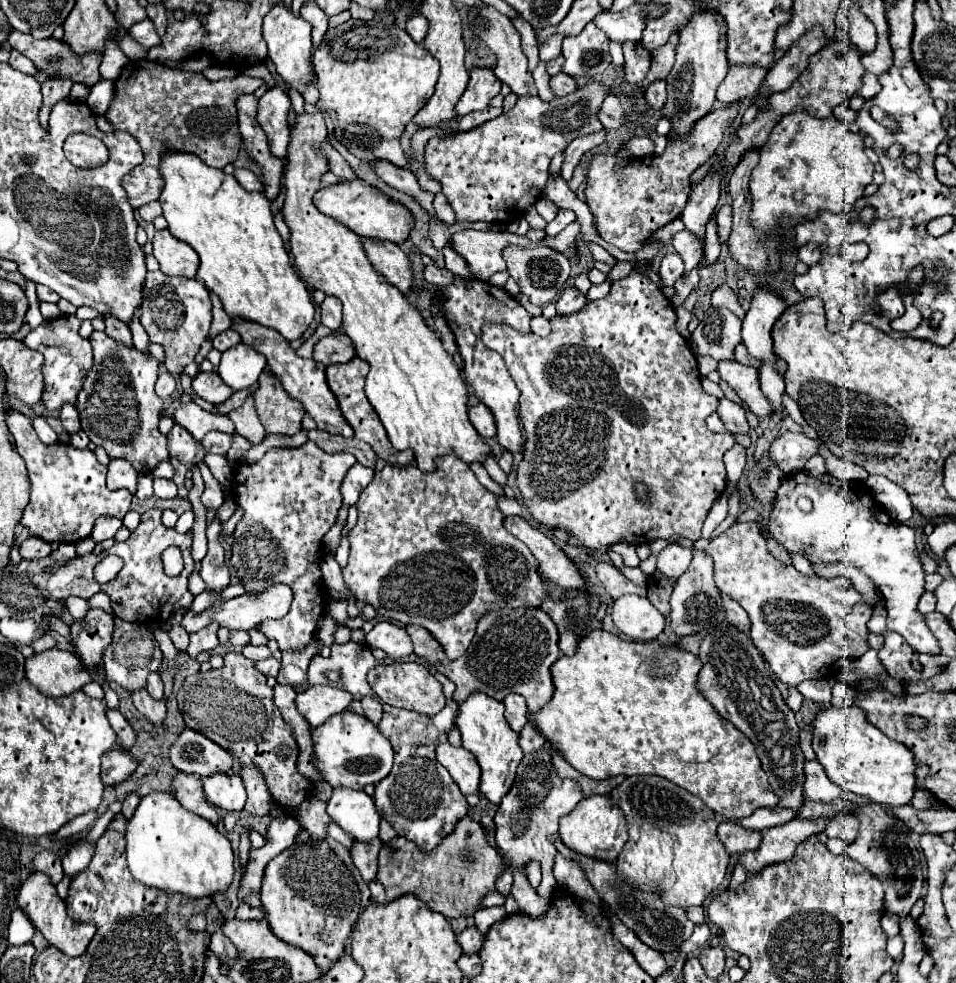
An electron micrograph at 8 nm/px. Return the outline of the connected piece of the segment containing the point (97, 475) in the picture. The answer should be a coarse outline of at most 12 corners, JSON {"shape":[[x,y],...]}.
{"shape":[[6,413],[32,481],[20,525],[76,543],[98,517],[122,519],[132,493],[106,487],[90,449],[42,443]]}

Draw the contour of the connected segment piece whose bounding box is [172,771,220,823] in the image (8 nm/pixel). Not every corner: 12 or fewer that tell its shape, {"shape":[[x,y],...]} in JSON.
{"shape":[[186,773],[172,779],[172,795],[188,809],[218,823],[202,779]]}

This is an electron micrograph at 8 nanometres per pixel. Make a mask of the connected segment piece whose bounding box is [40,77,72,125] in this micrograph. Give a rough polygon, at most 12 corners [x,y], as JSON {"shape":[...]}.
{"shape":[[62,77],[42,81],[42,125],[48,121],[50,105],[70,95],[72,81]]}

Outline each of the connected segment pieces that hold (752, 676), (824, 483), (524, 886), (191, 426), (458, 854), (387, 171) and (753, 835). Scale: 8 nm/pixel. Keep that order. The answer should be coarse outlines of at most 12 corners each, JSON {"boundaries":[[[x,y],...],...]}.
{"boundaries":[[[720,623],[698,689],[754,743],[776,807],[800,813],[794,711],[756,645]],[[786,475],[770,533],[812,563],[848,561],[918,653],[916,531],[830,475]],[[522,867],[512,869],[512,897],[518,907],[540,917],[548,901],[540,901]],[[194,401],[174,411],[174,421],[196,441],[208,431],[234,433],[226,415],[208,413]],[[466,815],[438,849],[384,843],[388,901],[414,895],[446,919],[474,915],[504,869]],[[386,161],[372,169],[390,187],[414,197],[438,219],[434,195],[418,185],[410,169],[398,169]],[[734,821],[718,825],[718,837],[730,855],[758,849],[760,831]]]}

